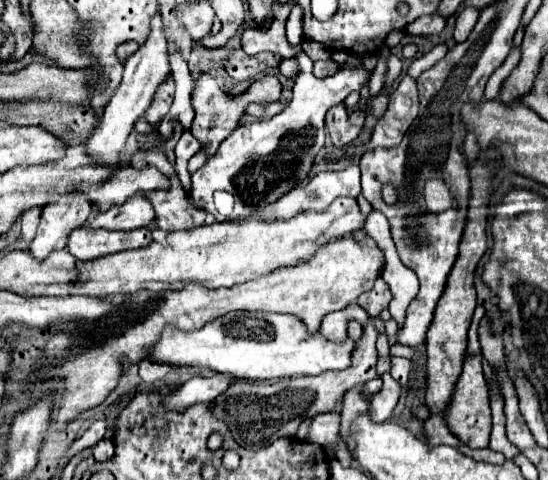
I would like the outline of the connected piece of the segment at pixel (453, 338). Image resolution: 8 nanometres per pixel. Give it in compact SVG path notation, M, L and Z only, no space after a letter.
M468 220L466 222L466 230L460 242L460 256L448 276L448 284L446 290L436 306L434 312L434 320L430 324L428 336L426 336L426 356L428 356L428 388L426 388L426 404L430 408L430 418L424 422L424 432L430 444L448 444L448 446L458 446L460 448L460 440L450 434L444 418L440 416L442 410L448 406L452 392L454 392L454 384L462 372L464 366L464 354L466 354L466 332L476 308L476 290L474 290L474 270L476 264L480 262L480 258L486 252L486 220Z

